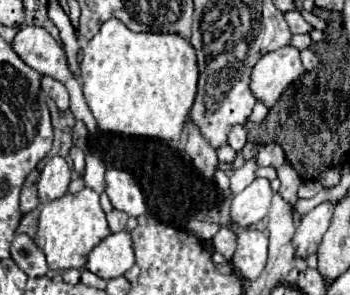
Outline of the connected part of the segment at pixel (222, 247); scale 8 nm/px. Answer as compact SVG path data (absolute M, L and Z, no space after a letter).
M219 228L219 232L213 236L213 248L229 260L235 252L235 234L227 228Z

